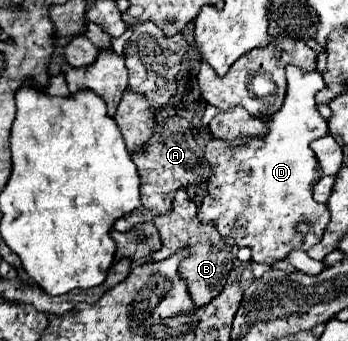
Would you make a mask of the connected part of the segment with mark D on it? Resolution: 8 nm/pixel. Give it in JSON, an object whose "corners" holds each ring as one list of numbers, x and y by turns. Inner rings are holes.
{"corners":[[287,65,287,95,283,105,269,115,259,117,267,133,263,137,239,137,235,141,209,141,205,159,213,171,207,195,199,209,199,219,213,223,223,237,231,237,239,247,253,251,255,263,273,265,289,251,307,251,321,241,329,223,329,211,313,199,313,187,323,177,309,143,329,133,327,121,319,115,315,93,325,87,319,69,303,71],[309,223,311,231,301,233,297,227]]}

